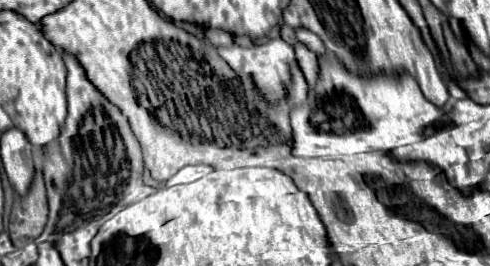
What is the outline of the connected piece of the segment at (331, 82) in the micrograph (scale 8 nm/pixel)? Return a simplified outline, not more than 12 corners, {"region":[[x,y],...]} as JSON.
{"region":[[325,51],[295,157],[389,151],[443,115],[409,73],[359,77]]}

